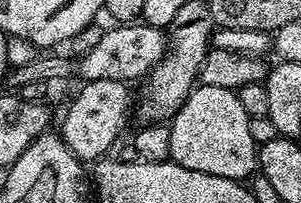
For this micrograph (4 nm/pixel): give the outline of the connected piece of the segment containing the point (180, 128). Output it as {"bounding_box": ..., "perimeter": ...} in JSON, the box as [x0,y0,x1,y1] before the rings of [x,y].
{"bounding_box":[169,85,257,182],"perimeter":[[[199,85],[192,89],[182,107],[170,118],[171,134],[169,135],[170,160],[181,167],[189,167],[189,171],[201,171],[205,175],[217,175],[225,179],[242,182],[257,169],[257,146],[253,134],[249,132],[249,115],[245,115],[245,107],[241,107],[241,99],[234,89],[225,87],[209,87]]]}

